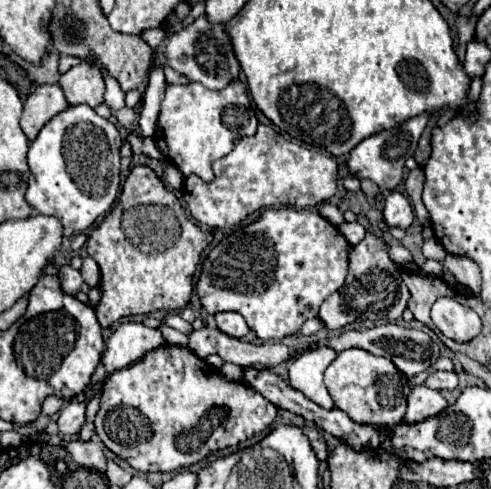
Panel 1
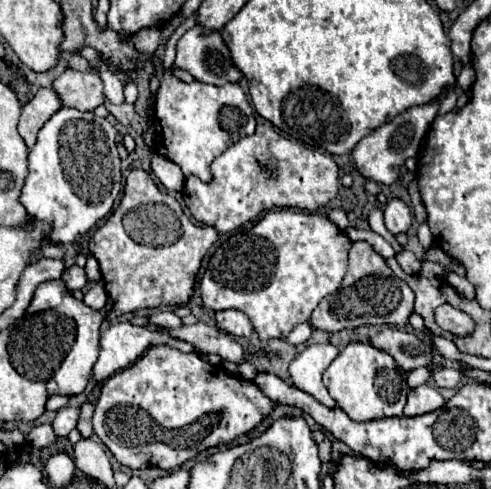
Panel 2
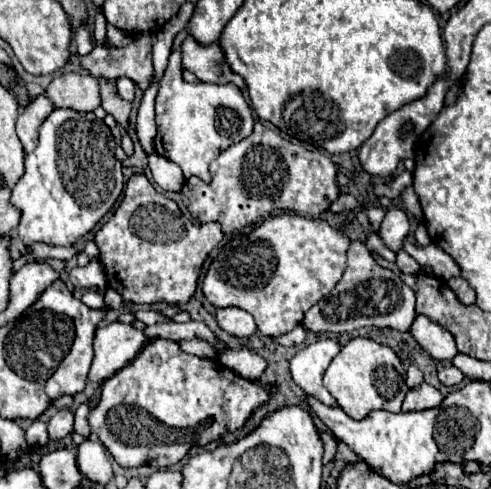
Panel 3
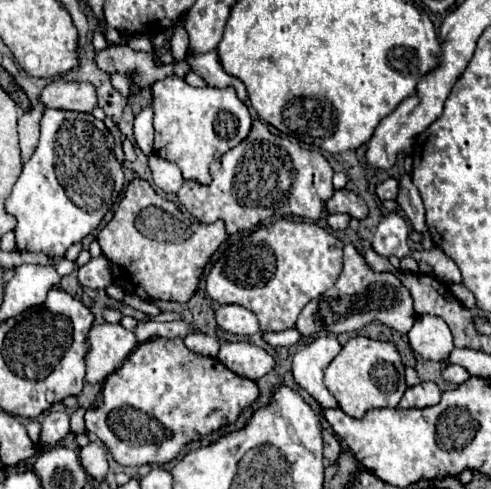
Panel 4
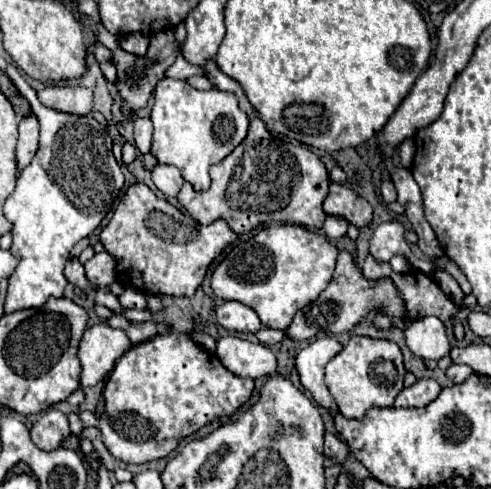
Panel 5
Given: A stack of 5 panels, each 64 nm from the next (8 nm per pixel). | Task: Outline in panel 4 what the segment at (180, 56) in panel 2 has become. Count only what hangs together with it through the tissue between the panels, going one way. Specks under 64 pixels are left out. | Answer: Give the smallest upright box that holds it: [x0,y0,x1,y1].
[186,50,246,100]

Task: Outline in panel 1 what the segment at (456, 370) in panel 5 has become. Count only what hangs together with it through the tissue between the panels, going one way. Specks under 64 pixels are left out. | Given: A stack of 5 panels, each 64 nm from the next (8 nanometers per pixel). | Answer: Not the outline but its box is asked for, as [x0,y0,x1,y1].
[424,372,458,390]

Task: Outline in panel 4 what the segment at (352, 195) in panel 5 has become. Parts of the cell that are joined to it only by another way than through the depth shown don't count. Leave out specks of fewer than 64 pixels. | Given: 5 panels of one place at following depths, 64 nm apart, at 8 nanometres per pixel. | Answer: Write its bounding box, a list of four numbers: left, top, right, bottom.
[326,190,368,220]

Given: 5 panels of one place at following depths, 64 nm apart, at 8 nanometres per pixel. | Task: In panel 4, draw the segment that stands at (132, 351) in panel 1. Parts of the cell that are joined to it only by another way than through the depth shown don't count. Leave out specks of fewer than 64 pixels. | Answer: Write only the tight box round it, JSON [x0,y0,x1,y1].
[86,324,218,382]

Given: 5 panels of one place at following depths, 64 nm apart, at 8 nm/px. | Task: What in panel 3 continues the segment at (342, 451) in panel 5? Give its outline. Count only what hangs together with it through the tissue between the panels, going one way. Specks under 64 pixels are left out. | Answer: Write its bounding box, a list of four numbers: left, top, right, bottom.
[320,432,336,464]

